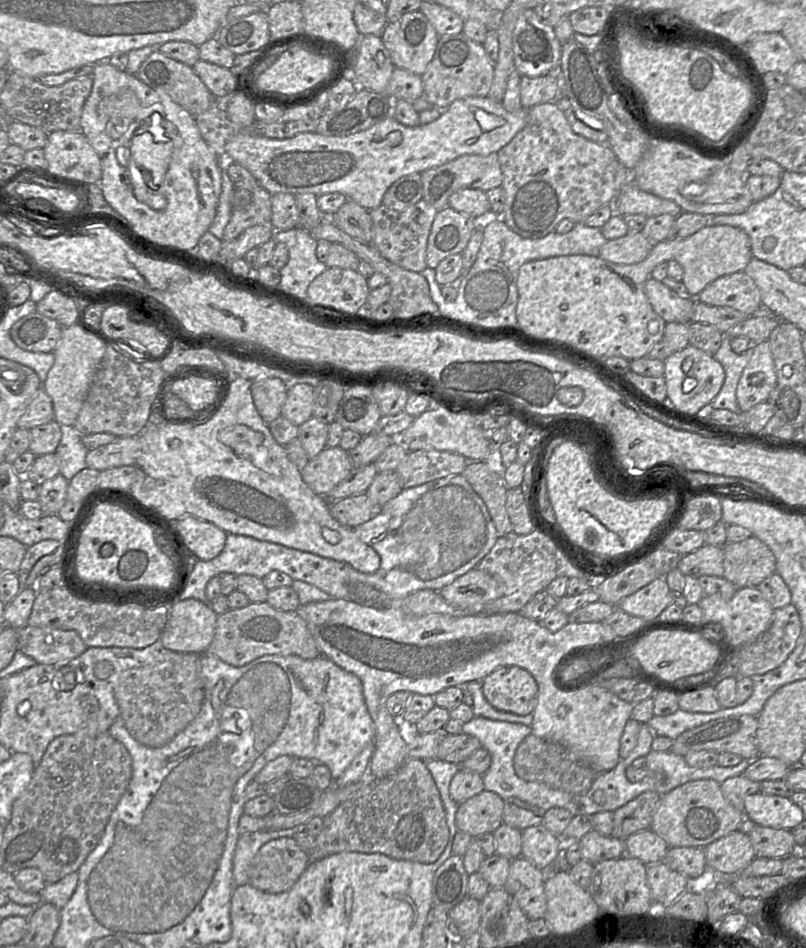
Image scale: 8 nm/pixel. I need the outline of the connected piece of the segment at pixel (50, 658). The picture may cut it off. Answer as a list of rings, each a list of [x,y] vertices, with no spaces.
[[[30,625],[18,630],[18,650],[40,664],[76,658],[87,648],[74,630]]]

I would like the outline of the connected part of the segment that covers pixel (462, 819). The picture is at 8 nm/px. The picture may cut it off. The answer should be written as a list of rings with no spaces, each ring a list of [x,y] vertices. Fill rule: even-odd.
[[[483,790],[459,803],[456,813],[457,828],[478,838],[494,831],[503,823],[504,799],[492,791]]]

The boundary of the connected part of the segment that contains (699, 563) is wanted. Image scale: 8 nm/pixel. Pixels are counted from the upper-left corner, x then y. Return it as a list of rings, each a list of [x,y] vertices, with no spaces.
[[[704,544],[699,549],[683,555],[678,568],[684,575],[697,578],[703,575],[723,576],[723,547]]]

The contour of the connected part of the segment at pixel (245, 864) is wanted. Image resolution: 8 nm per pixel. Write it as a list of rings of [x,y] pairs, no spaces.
[[[306,825],[281,830],[262,830],[241,834],[238,838],[233,857],[233,876],[236,886],[249,883],[248,868],[260,848],[270,840],[281,837],[294,837],[306,829]]]

